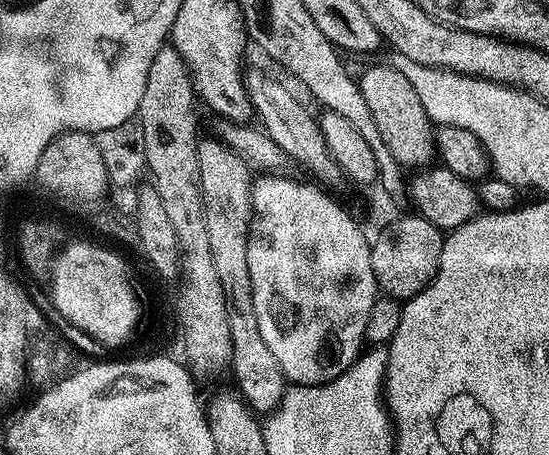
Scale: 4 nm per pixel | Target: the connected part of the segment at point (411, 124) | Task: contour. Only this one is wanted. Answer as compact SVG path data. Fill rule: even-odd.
M395 64L372 65L358 77L360 93L365 96L366 104L374 115L382 143L390 147L390 155L401 165L412 171L420 171L433 164L437 156L436 134L431 119L418 99L418 91L410 84L410 79L396 69Z

